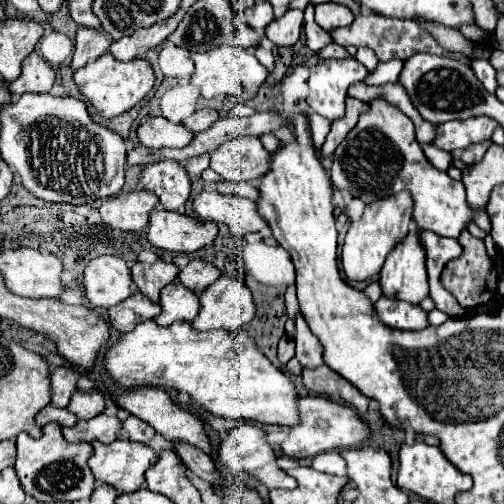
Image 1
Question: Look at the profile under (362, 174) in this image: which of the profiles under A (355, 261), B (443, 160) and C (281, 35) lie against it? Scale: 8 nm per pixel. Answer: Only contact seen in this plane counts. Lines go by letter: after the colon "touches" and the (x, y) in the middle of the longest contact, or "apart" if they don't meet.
A: touches (395, 194)
B: touches (429, 160)
C: apart

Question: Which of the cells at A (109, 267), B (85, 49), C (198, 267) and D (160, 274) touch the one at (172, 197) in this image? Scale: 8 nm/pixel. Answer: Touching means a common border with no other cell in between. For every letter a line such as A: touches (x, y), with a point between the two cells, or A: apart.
A: apart
B: apart
C: apart
D: apart

